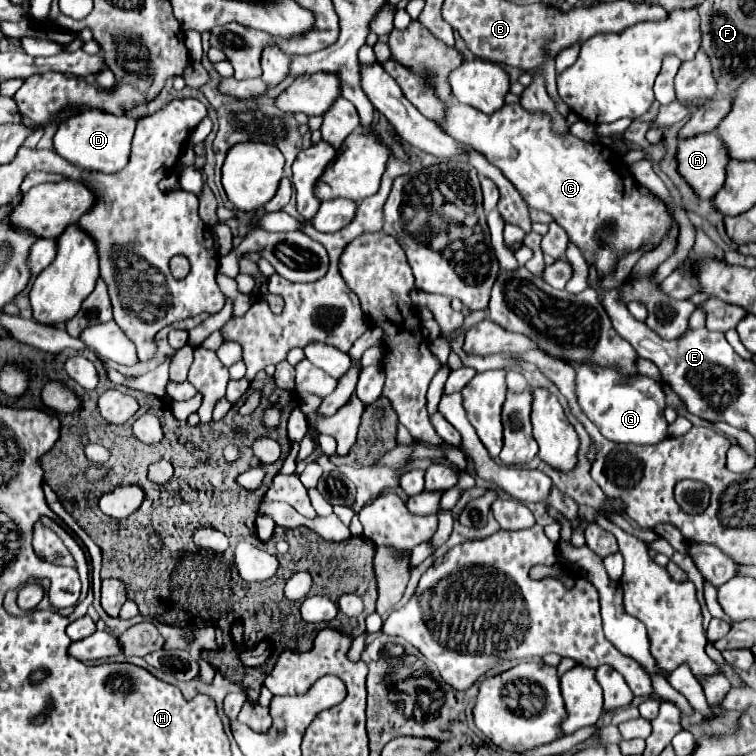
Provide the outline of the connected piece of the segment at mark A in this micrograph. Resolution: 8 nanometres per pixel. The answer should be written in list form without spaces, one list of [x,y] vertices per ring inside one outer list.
[[[715,132],[681,140],[675,158],[677,172],[693,188],[699,200],[709,200],[723,186],[729,158],[721,152],[721,140],[717,140]]]

